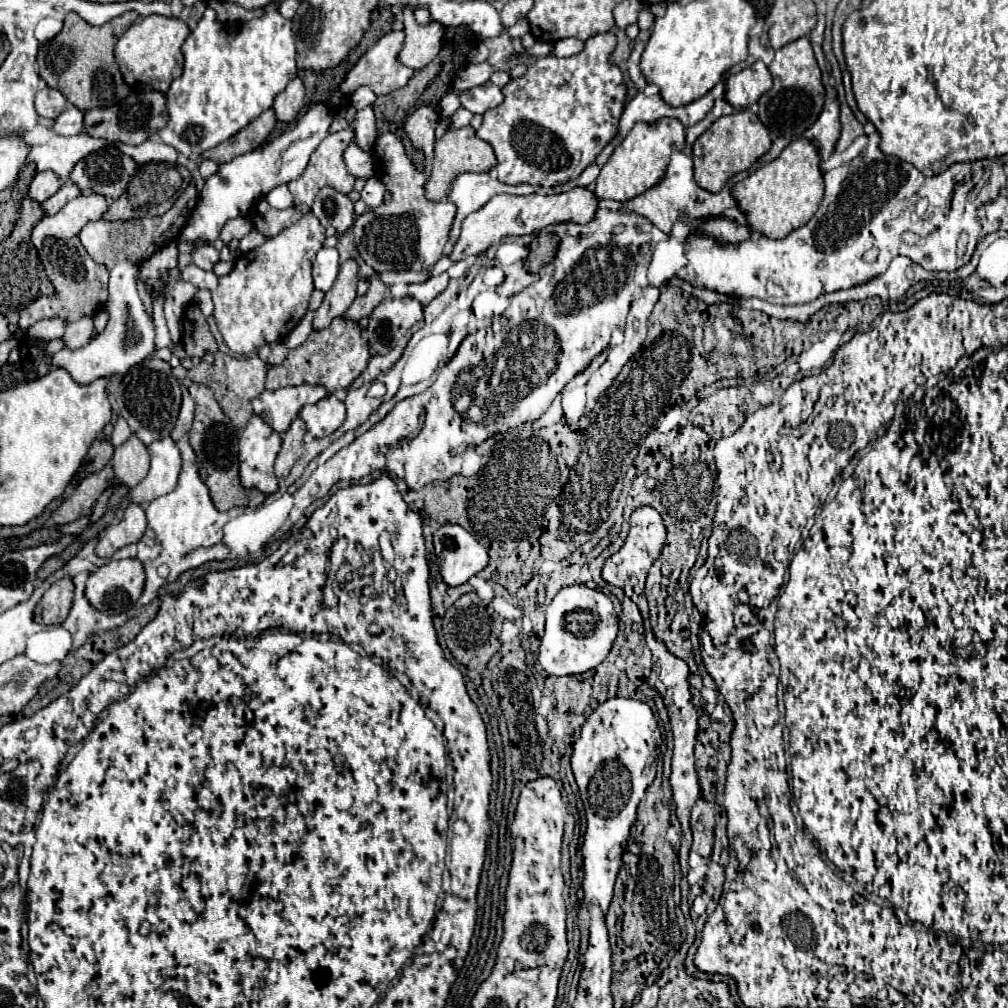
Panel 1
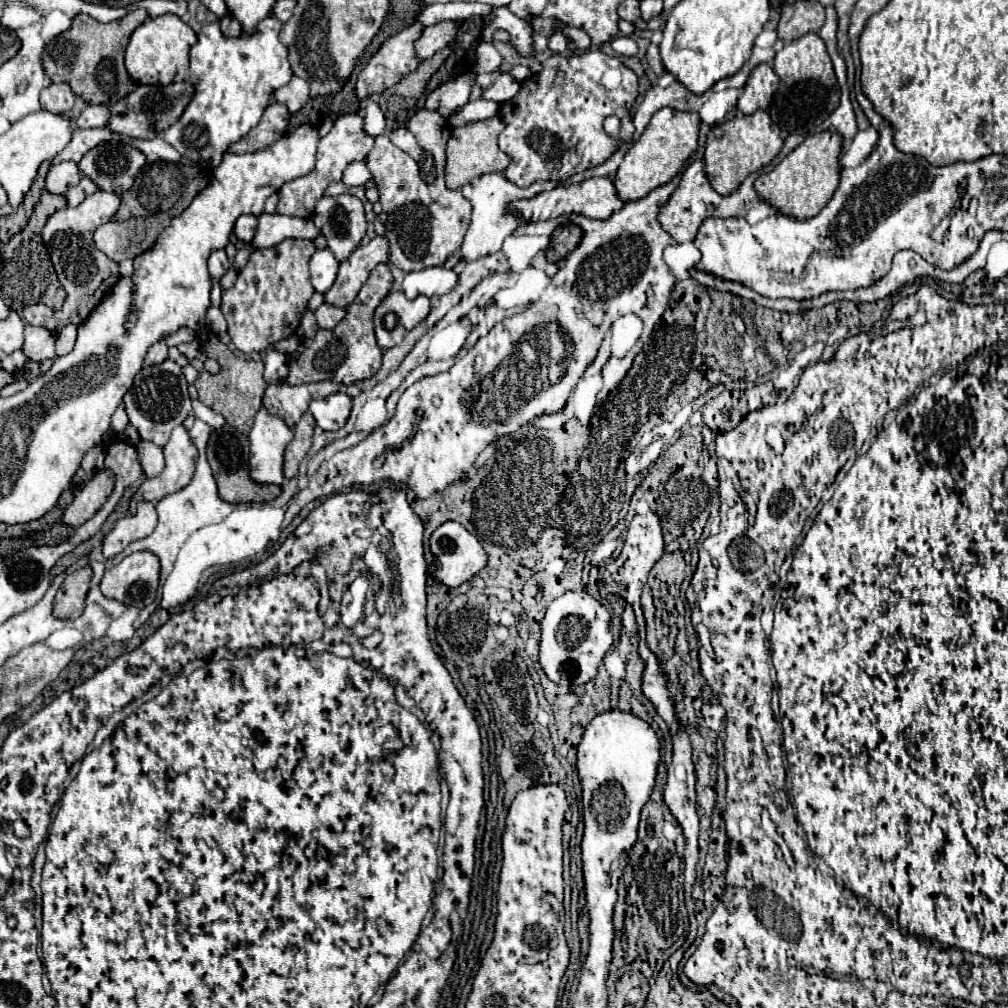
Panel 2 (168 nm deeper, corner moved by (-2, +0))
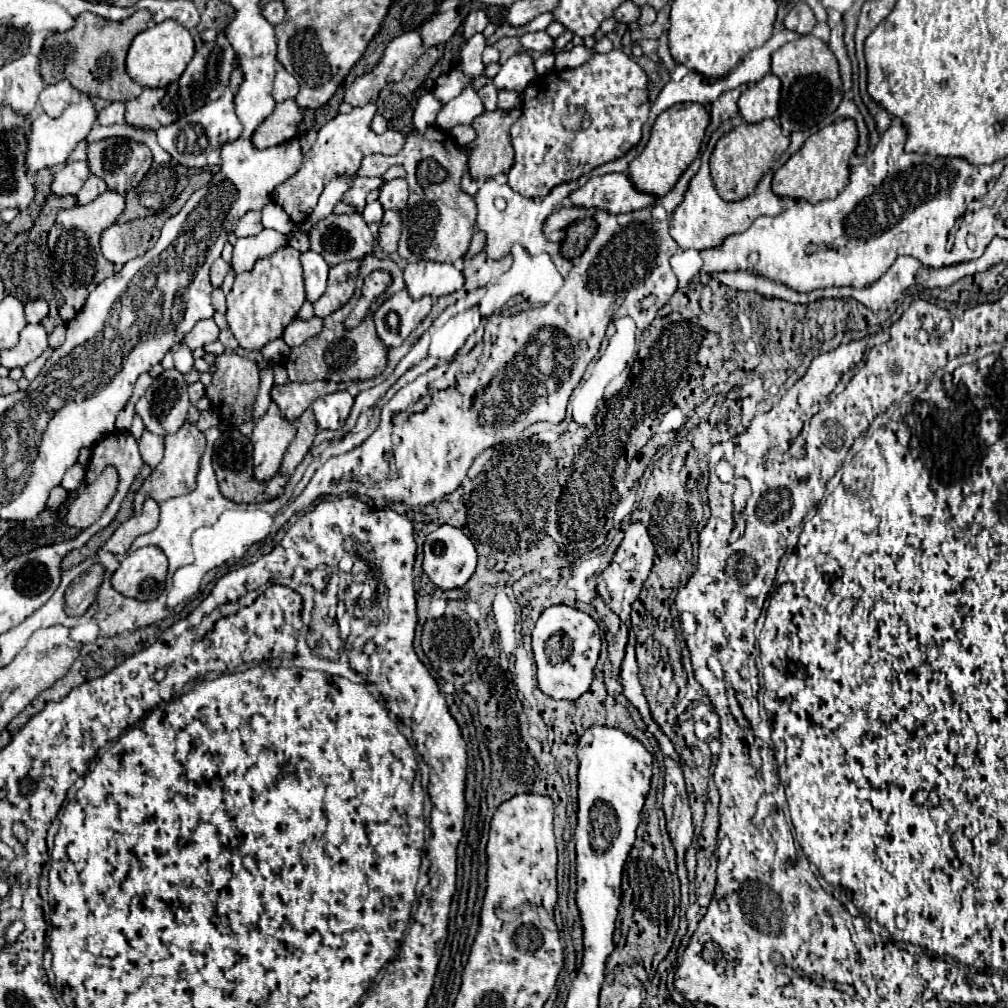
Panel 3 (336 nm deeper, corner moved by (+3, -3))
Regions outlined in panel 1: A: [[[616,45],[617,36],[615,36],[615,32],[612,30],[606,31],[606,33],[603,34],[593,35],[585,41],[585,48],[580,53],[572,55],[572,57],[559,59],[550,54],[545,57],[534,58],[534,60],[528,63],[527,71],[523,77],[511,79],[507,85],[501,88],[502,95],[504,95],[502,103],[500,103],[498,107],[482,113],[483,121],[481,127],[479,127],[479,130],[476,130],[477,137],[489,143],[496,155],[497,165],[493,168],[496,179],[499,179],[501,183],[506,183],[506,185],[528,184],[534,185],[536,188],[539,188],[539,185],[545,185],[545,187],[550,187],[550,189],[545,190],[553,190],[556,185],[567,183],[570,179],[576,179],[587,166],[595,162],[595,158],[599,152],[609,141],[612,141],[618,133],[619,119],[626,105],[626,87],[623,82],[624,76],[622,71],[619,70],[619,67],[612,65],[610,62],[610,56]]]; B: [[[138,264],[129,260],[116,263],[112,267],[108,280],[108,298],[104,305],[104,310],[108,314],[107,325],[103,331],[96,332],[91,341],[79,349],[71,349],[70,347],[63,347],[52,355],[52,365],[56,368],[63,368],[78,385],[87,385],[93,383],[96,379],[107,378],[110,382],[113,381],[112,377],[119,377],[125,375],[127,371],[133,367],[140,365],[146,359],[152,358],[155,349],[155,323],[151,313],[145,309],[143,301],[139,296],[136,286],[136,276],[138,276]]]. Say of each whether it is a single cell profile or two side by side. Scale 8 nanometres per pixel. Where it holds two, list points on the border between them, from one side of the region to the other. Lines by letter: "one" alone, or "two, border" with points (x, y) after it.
A: one
B: one

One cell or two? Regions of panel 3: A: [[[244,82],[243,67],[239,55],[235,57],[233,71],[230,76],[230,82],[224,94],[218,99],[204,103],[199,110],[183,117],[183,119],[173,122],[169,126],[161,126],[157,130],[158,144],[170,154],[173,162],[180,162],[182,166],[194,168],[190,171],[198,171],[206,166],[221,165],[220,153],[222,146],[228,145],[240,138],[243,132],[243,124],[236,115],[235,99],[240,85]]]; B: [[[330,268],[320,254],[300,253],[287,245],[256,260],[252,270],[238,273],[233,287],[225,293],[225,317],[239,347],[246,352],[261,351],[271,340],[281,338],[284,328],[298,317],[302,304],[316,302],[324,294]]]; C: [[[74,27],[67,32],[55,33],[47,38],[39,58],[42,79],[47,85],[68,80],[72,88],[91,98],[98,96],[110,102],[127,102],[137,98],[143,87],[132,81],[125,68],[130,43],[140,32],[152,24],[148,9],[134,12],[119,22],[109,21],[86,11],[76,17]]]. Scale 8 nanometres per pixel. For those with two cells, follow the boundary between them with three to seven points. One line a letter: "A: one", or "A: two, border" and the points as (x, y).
A: one
B: two, border (301, 253), (299, 261), (302, 266), (302, 281), (306, 301)
C: one

